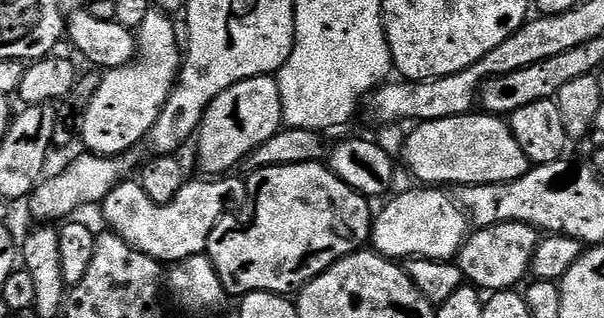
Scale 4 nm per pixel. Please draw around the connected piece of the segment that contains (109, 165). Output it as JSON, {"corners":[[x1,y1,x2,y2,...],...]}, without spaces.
{"corners":[[81,154,63,172,58,172,54,177,43,179,38,187,30,193,28,205,30,212,38,222,62,222,77,210,81,204,101,205,102,199,111,192,116,185,123,183,126,172,125,159,113,156,96,156]]}

